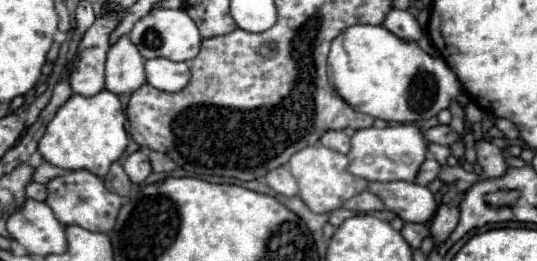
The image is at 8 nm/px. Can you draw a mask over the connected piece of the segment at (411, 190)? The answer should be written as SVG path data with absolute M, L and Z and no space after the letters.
M369 181L367 191L377 195L385 207L397 213L405 223L427 223L437 209L433 193L417 183Z

